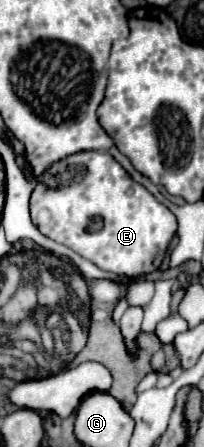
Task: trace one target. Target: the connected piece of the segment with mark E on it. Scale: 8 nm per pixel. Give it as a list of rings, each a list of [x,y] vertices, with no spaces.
[[[78,151],[50,167],[30,199],[32,221],[40,233],[82,253],[82,257],[94,261],[100,269],[122,277],[136,279],[160,267],[176,235],[178,221],[108,151]]]

